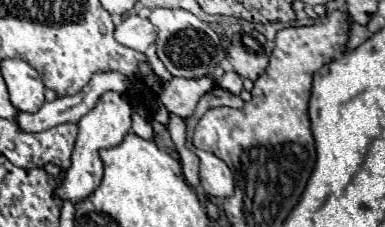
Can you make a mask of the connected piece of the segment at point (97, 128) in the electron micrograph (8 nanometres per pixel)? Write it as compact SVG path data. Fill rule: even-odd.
M105 92L99 98L97 106L79 120L79 134L73 146L71 166L67 168L65 178L57 184L55 196L59 200L69 200L73 204L79 204L89 194L93 194L103 178L103 162L99 158L99 150L117 146L129 130L131 130L131 102L119 92Z

